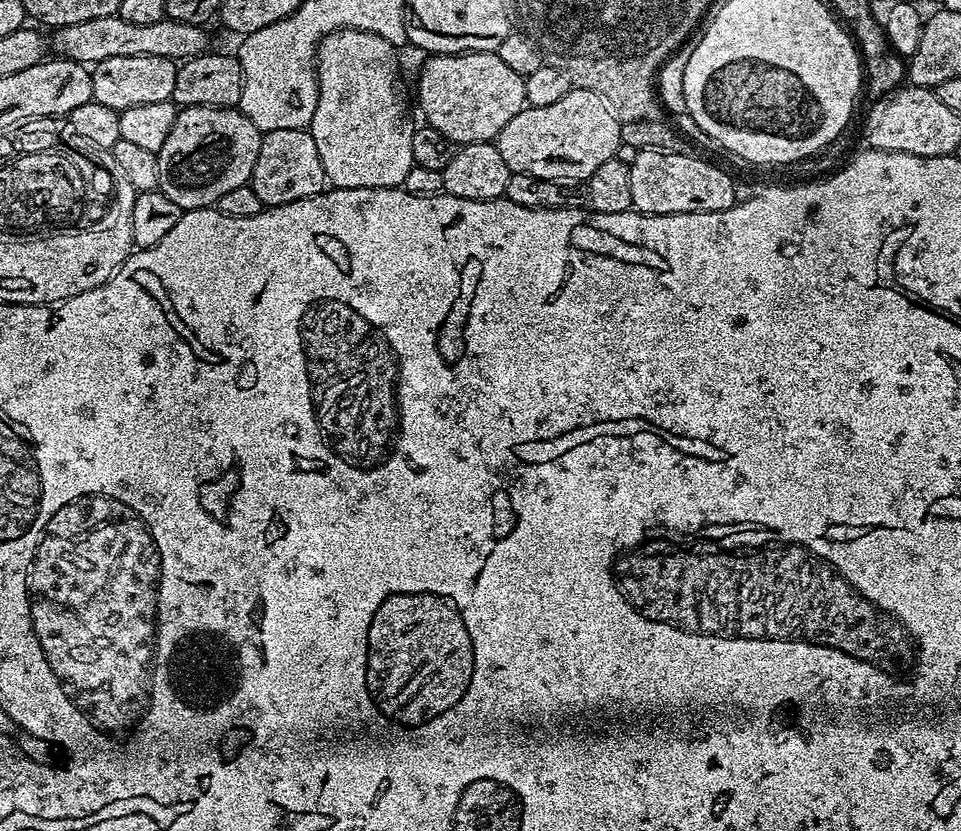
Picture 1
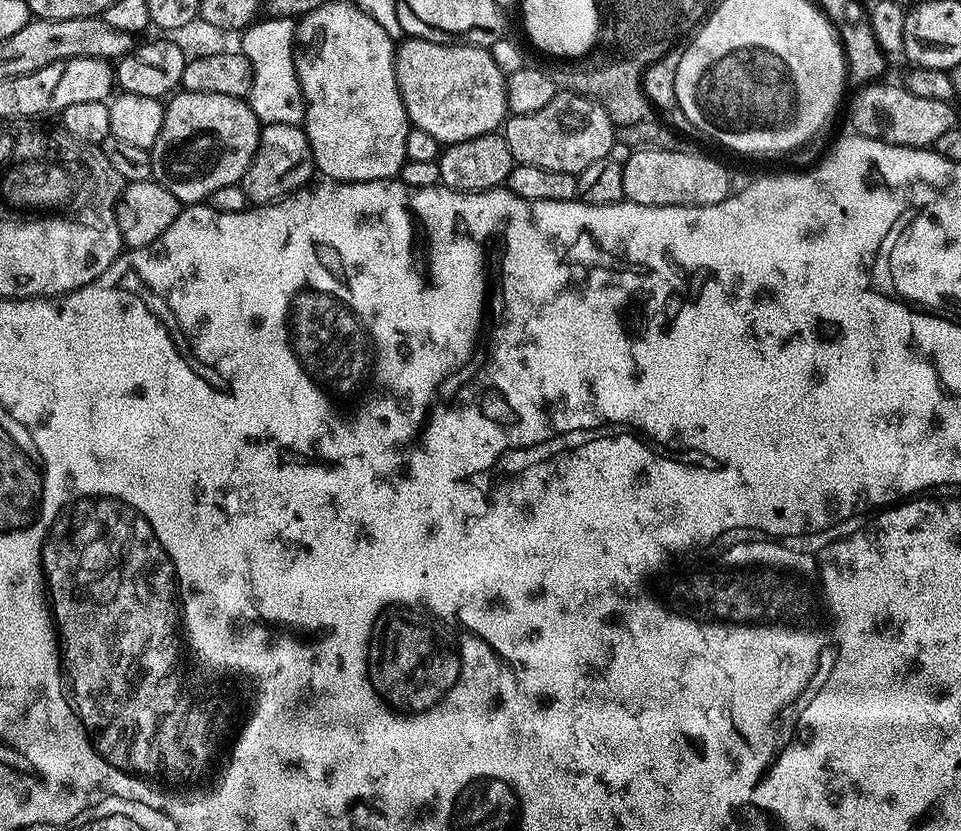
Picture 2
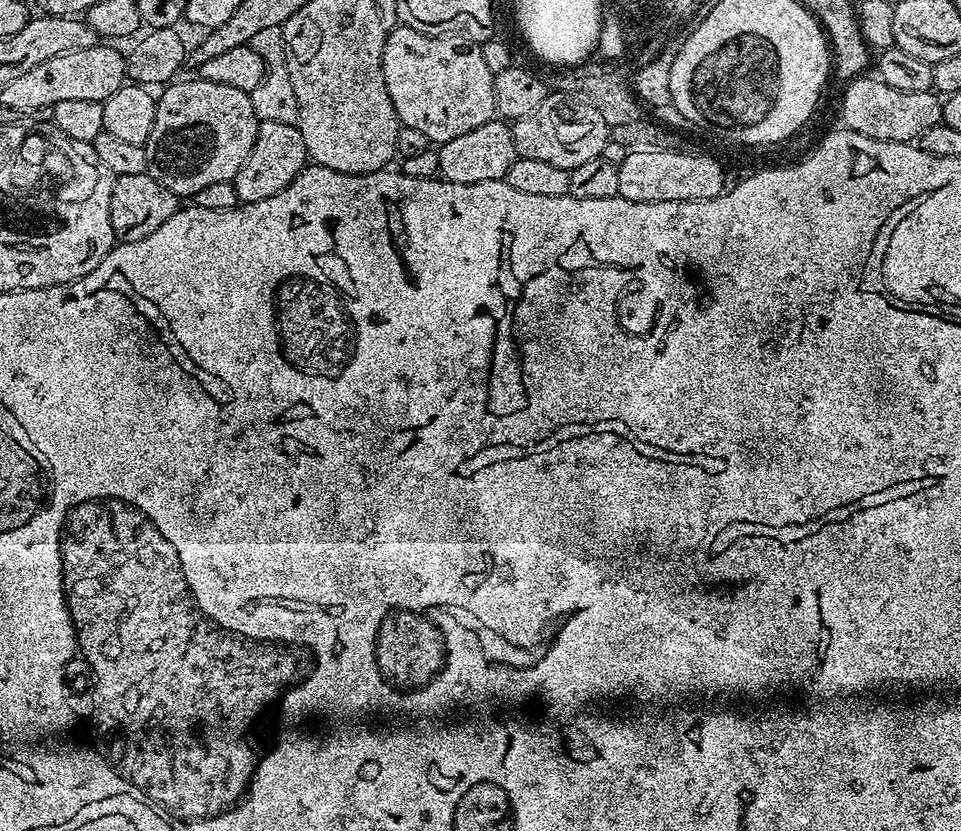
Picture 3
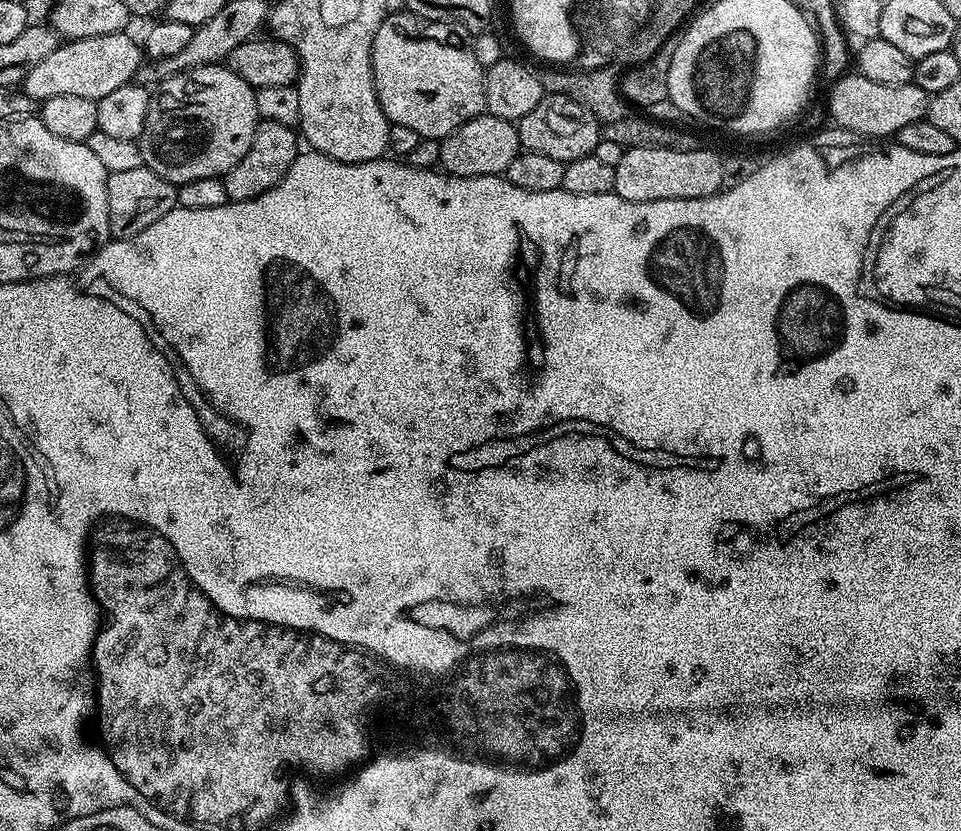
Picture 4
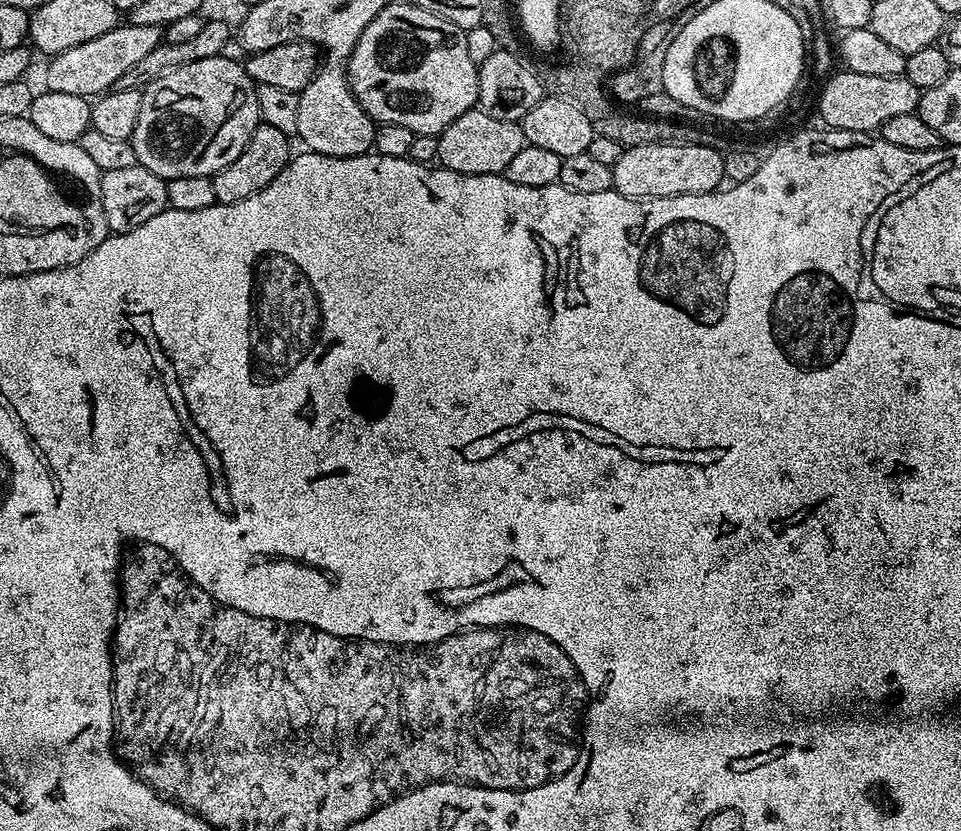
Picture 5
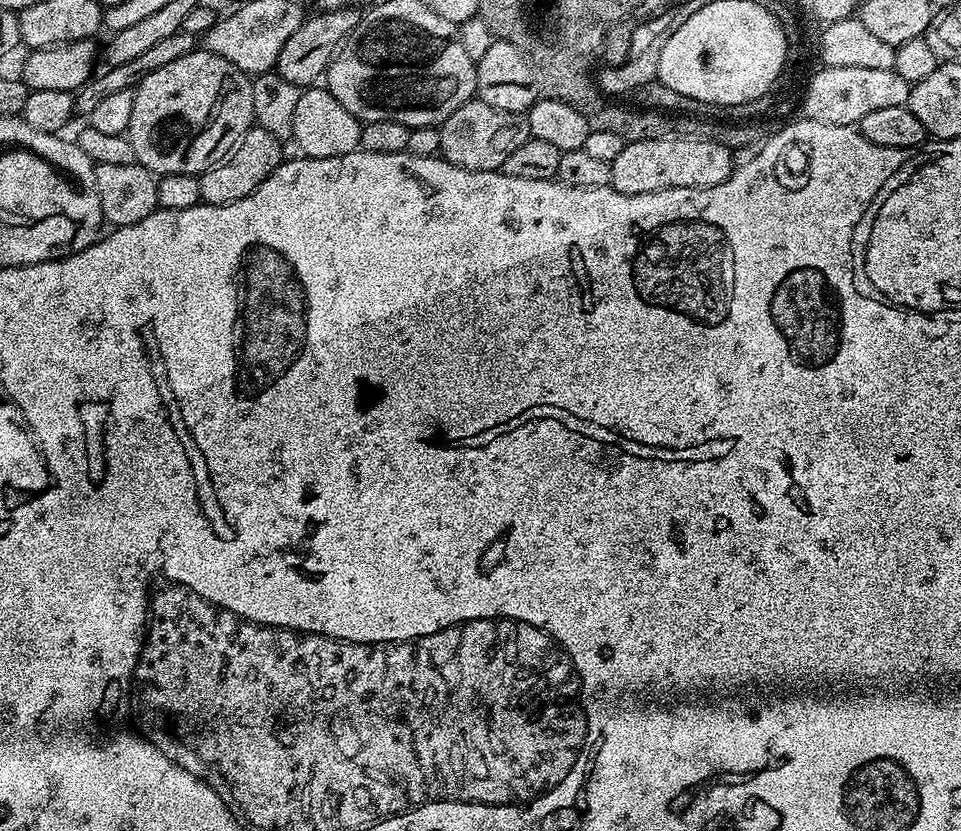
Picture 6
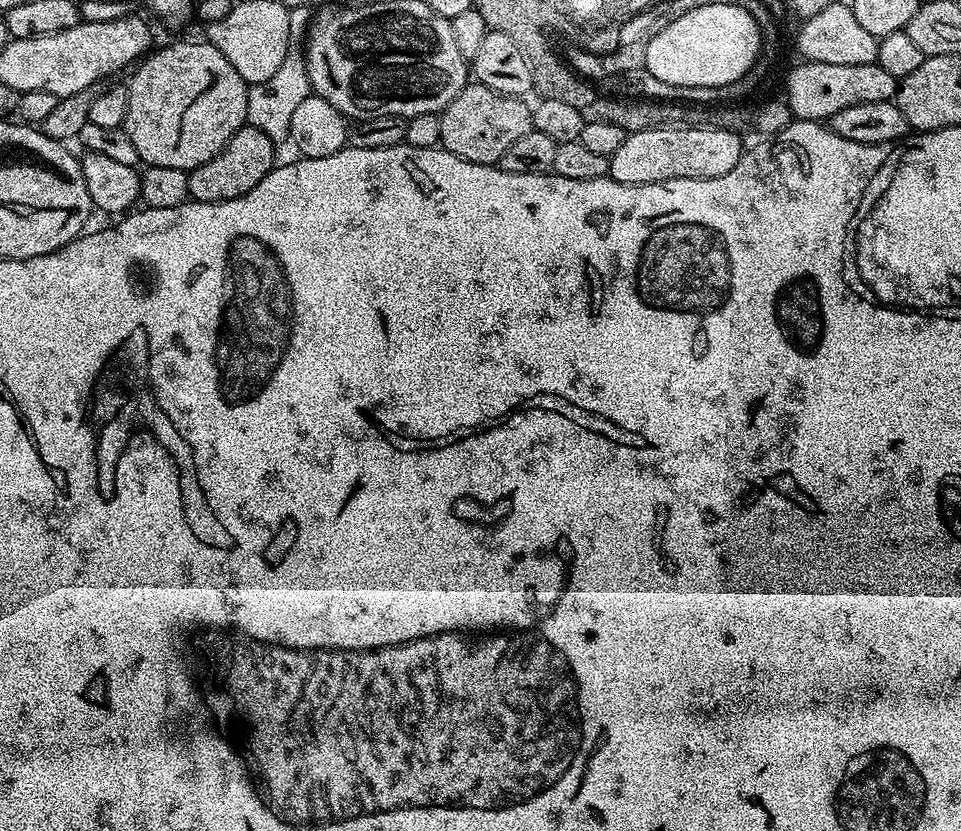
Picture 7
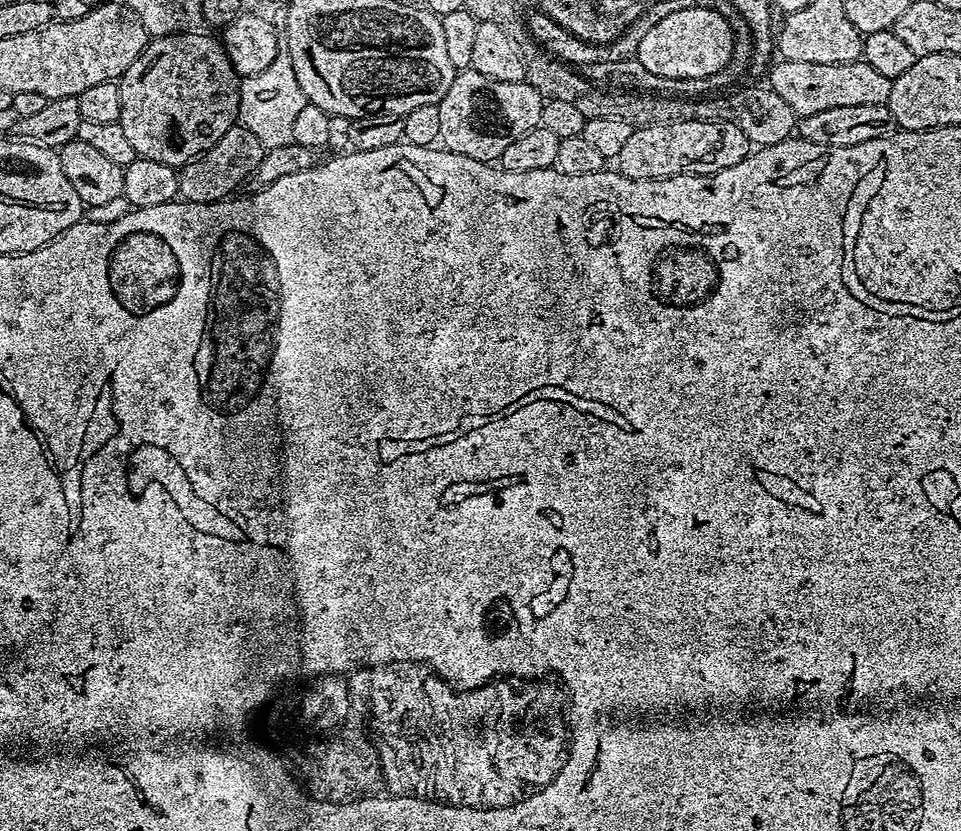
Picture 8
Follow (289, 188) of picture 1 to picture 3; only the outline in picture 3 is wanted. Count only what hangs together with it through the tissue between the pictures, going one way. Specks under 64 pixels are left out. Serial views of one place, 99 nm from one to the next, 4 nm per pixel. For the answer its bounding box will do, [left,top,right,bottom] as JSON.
[231,120,309,204]

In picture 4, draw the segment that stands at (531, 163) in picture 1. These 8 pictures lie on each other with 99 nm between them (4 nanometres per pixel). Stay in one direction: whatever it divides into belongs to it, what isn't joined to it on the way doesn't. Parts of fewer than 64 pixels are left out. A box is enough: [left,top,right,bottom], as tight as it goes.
[516,92,602,161]

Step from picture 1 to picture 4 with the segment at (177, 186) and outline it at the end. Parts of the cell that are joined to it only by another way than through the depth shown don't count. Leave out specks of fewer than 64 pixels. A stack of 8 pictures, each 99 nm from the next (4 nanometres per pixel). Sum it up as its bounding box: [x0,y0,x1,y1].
[138,64,261,186]

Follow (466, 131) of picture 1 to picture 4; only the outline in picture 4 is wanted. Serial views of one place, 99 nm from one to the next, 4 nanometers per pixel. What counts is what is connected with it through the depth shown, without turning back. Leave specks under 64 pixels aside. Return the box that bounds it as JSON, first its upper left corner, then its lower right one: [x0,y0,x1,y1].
[372,10,485,141]

